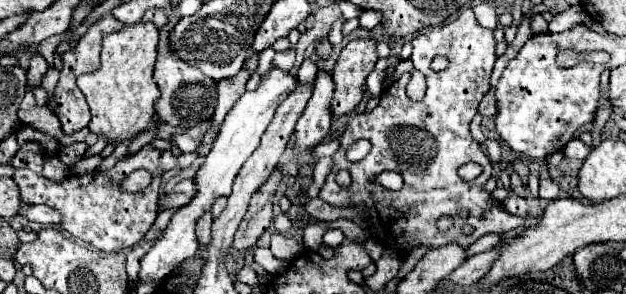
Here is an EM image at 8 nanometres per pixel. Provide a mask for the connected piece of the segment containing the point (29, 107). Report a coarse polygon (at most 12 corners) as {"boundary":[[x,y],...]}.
{"boundary":[[25,94],[18,111],[24,125],[57,139],[61,146],[75,141],[66,137],[57,116]]}

